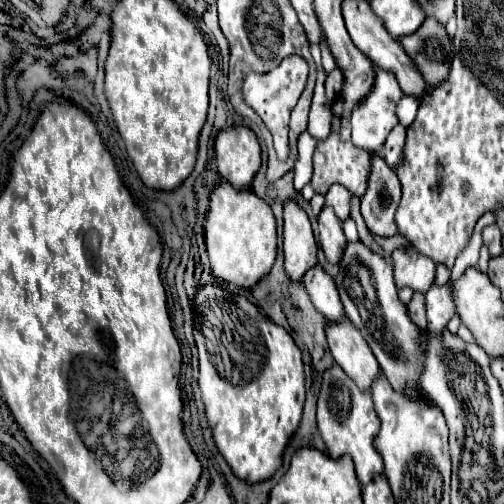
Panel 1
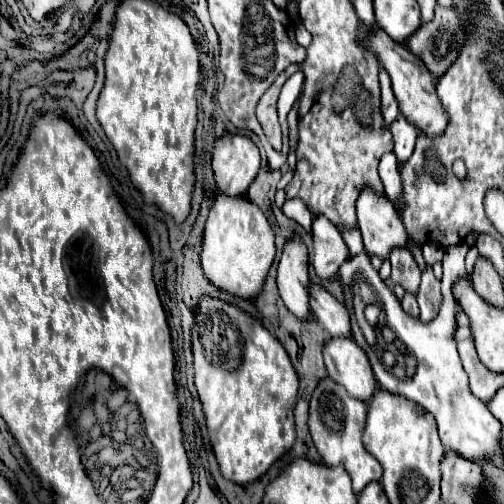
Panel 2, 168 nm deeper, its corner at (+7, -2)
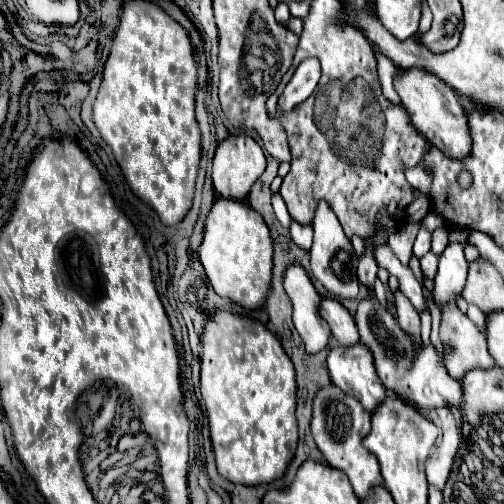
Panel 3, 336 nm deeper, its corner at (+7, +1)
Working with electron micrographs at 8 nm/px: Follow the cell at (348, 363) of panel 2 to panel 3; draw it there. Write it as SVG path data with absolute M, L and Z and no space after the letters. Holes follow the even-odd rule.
M363 344L331 348L327 366L331 382L347 396L357 398L365 410L373 412L373 408L387 396L385 386L375 372L373 356Z

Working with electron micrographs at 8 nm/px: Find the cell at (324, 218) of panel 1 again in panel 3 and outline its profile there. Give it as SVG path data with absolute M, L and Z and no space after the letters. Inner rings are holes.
M319 202L315 220L313 220L313 246L311 246L311 272L313 276L335 296L339 298L355 298L359 292L359 278L357 278L357 254L351 246L351 240L345 236L337 216L329 208L329 204Z

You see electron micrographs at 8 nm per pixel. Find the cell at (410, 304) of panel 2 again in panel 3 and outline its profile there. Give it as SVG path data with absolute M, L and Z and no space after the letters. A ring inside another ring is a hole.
M395 292L395 306L397 306L397 320L399 326L413 336L413 340L419 344L419 312L413 308L413 304L403 296L401 292Z

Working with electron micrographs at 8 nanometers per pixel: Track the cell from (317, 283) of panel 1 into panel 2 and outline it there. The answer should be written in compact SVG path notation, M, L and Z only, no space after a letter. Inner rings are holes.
M321 285L311 287L311 311L313 319L323 325L331 337L351 337L349 311L333 295L329 295Z

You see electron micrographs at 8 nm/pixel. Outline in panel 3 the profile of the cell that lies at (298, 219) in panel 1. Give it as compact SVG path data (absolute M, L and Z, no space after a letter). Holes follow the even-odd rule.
M289 264L283 274L283 288L293 304L293 324L305 342L305 350L315 354L323 350L331 338L329 326L319 316L321 296L301 264Z

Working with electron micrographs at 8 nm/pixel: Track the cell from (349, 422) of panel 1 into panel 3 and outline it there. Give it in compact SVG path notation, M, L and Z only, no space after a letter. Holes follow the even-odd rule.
M329 384L317 392L313 400L313 420L311 420L311 434L315 438L315 444L325 456L329 466L343 470L349 476L349 482L361 500L367 496L371 486L383 484L377 456L367 452L367 448L363 448L361 444L369 428L371 428L371 412L367 412L361 404L357 404L353 396L343 394L335 384Z

